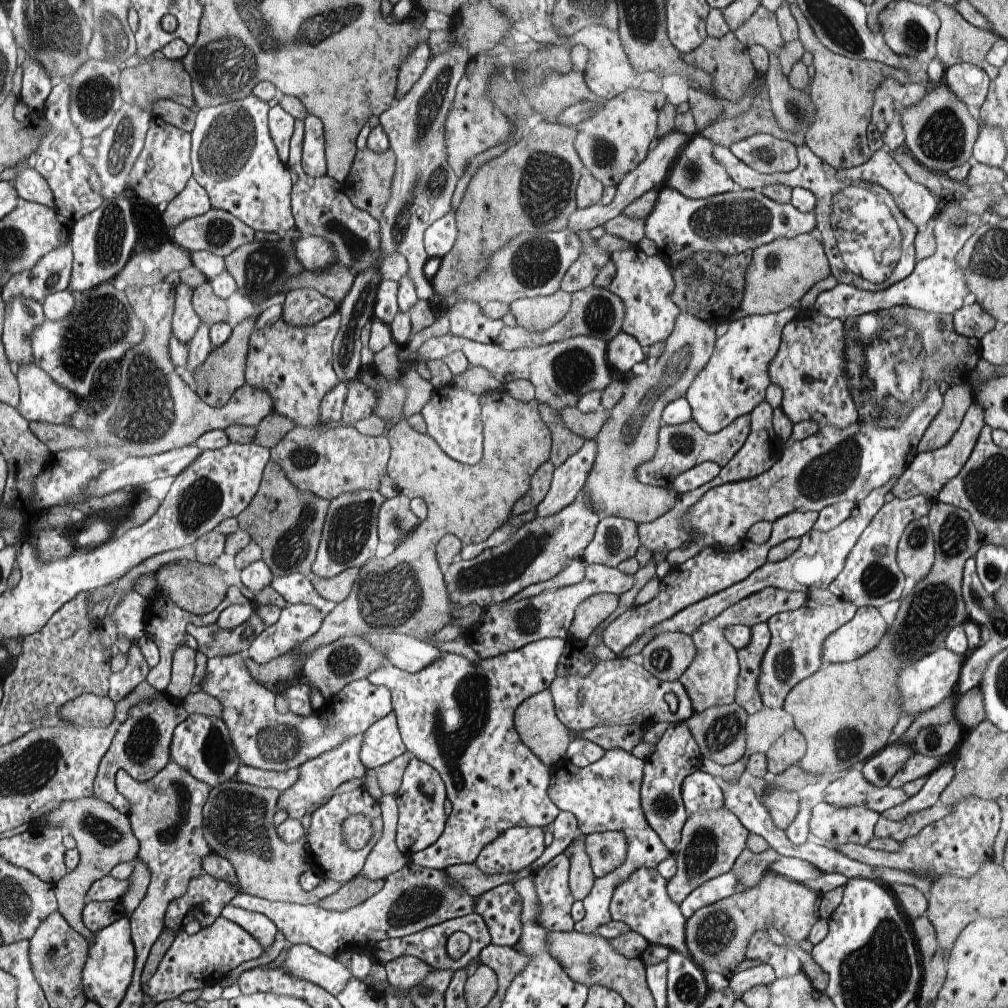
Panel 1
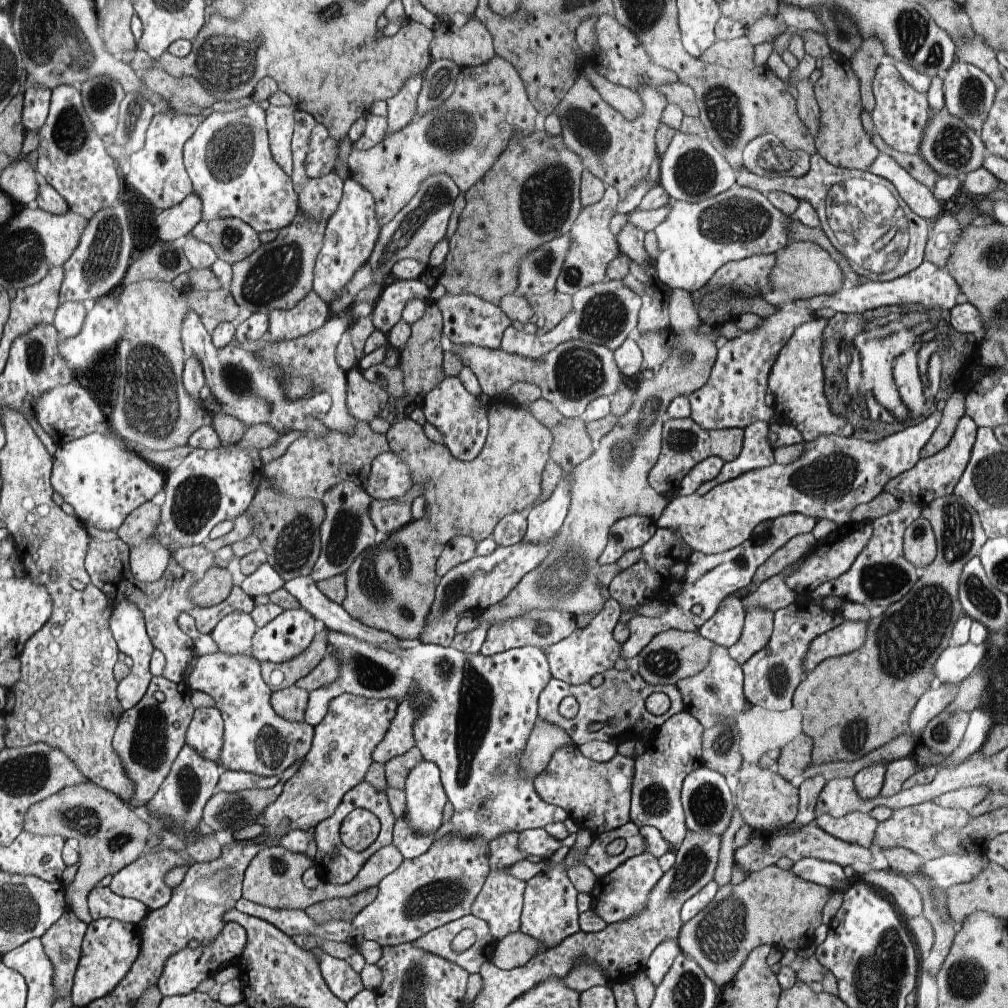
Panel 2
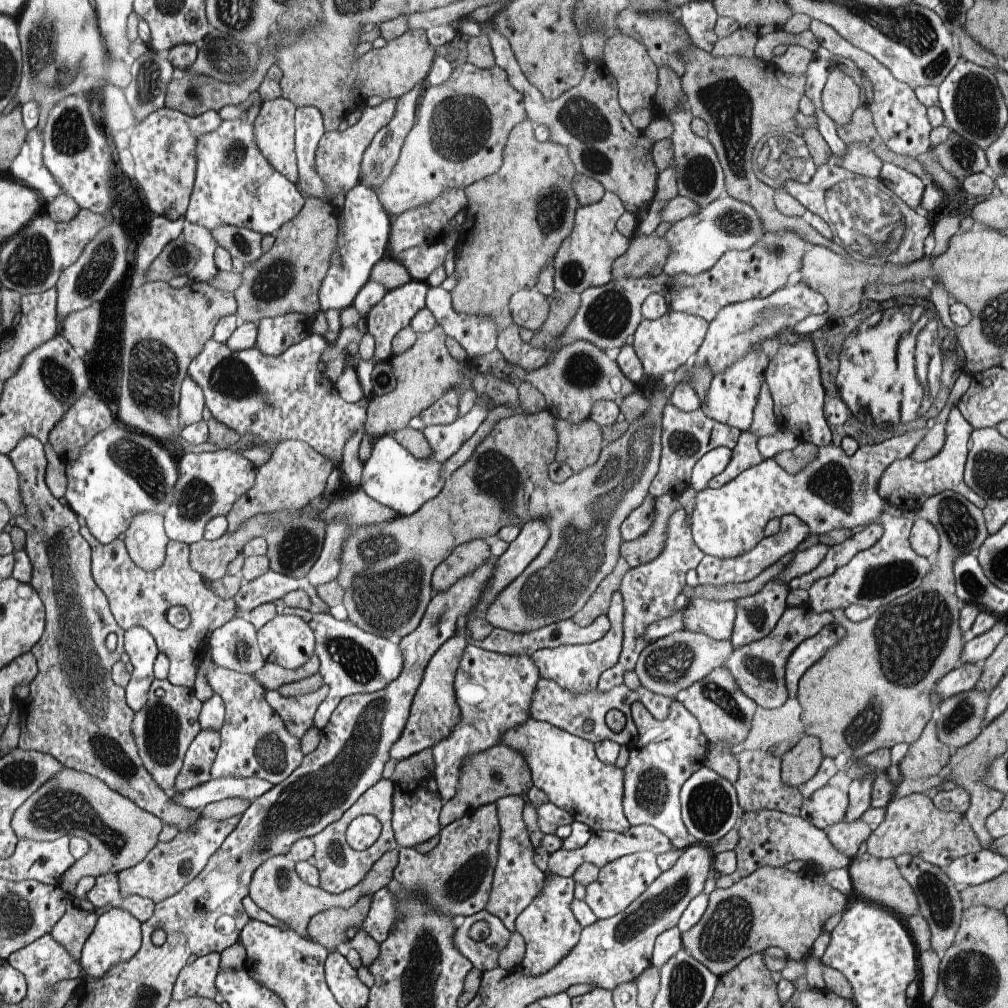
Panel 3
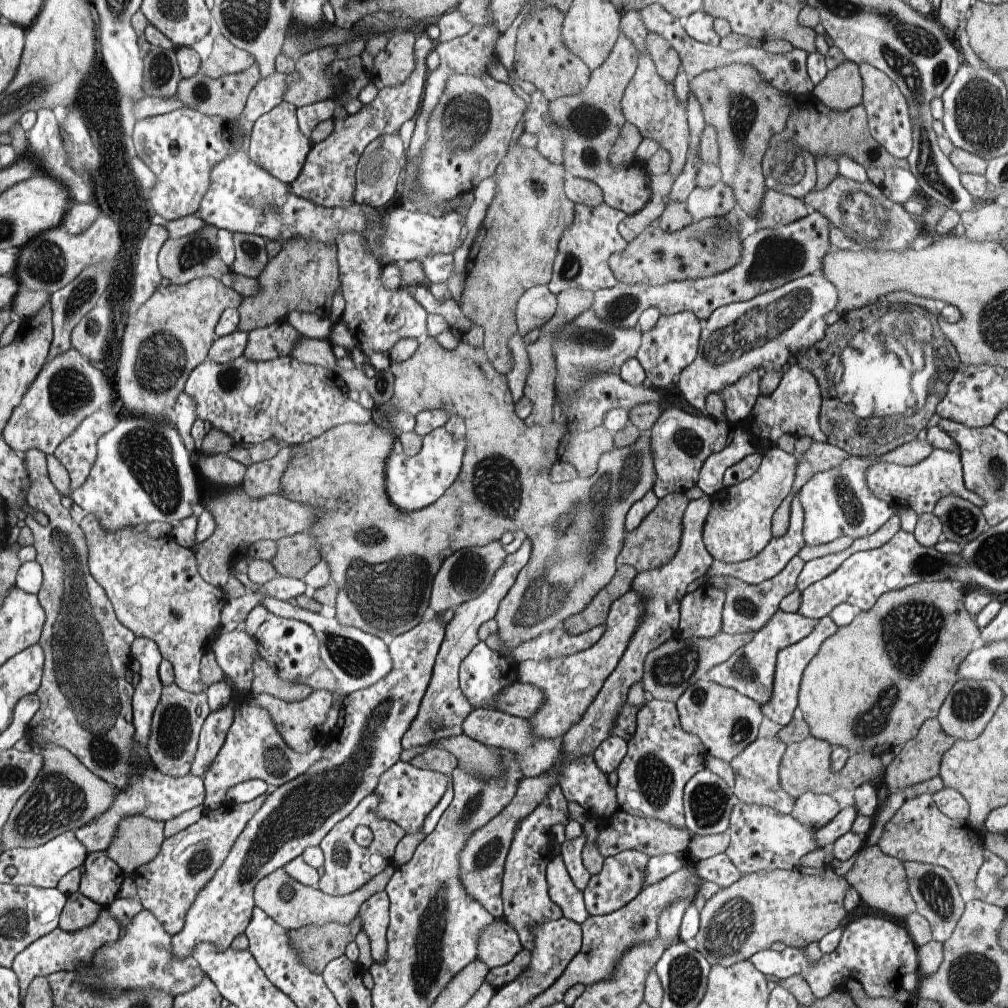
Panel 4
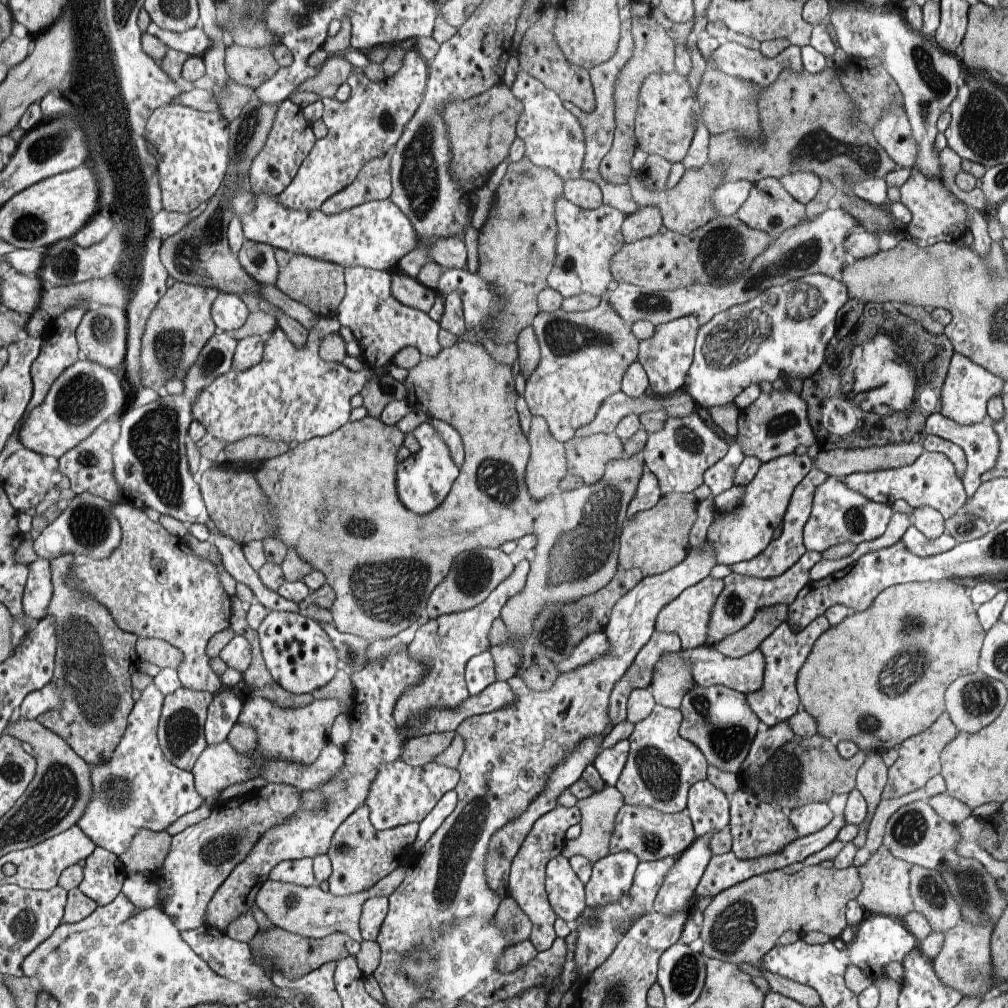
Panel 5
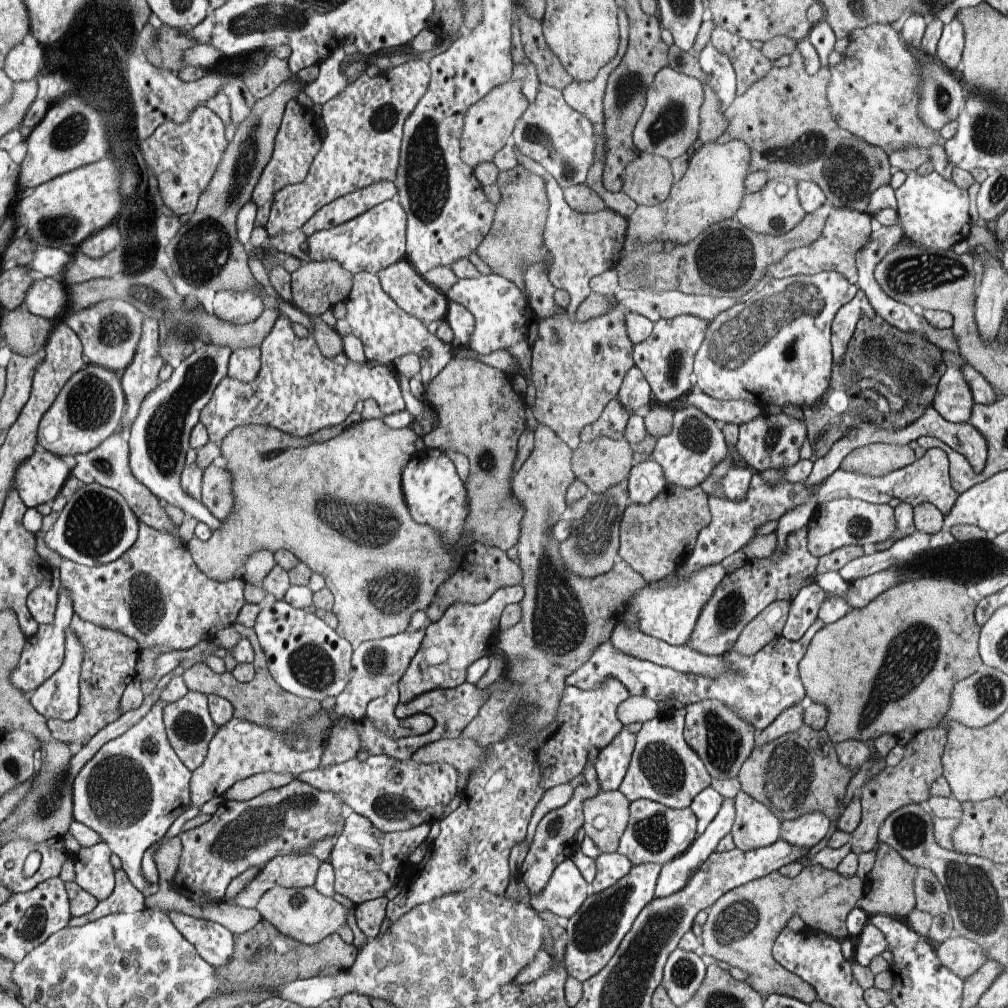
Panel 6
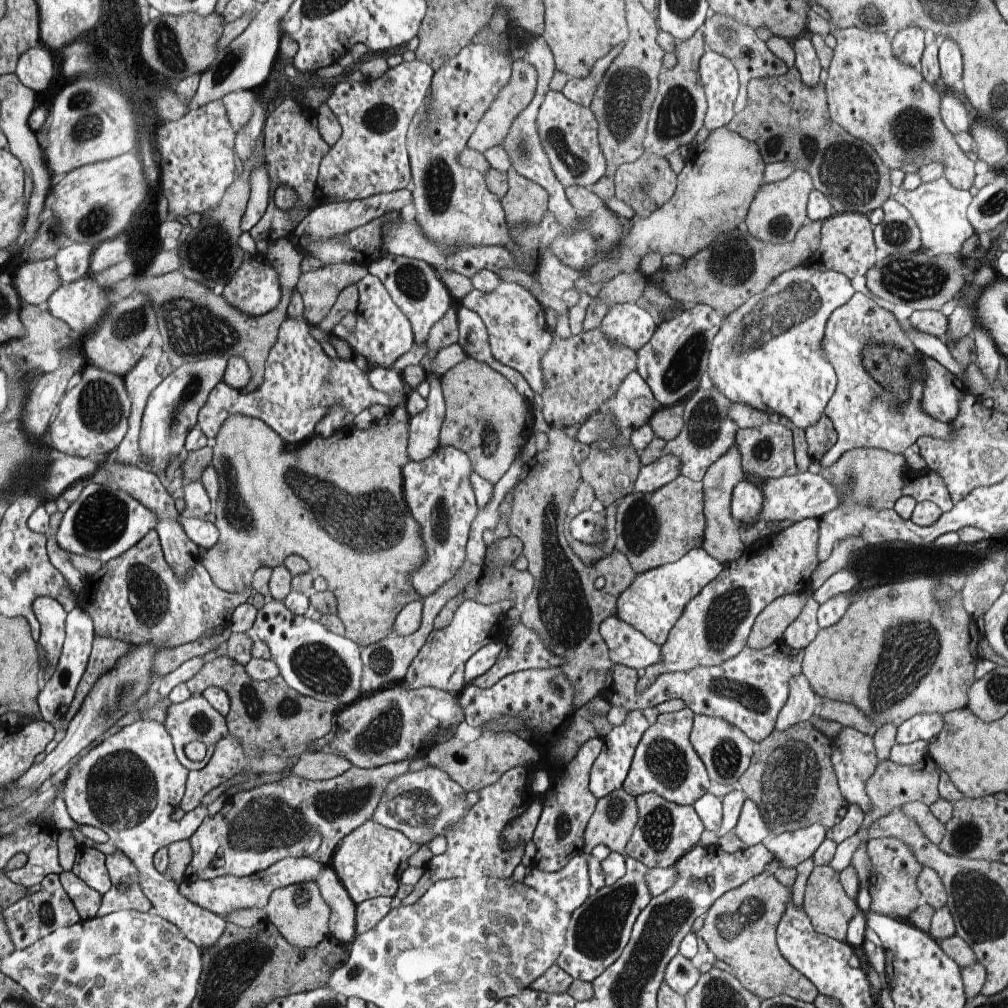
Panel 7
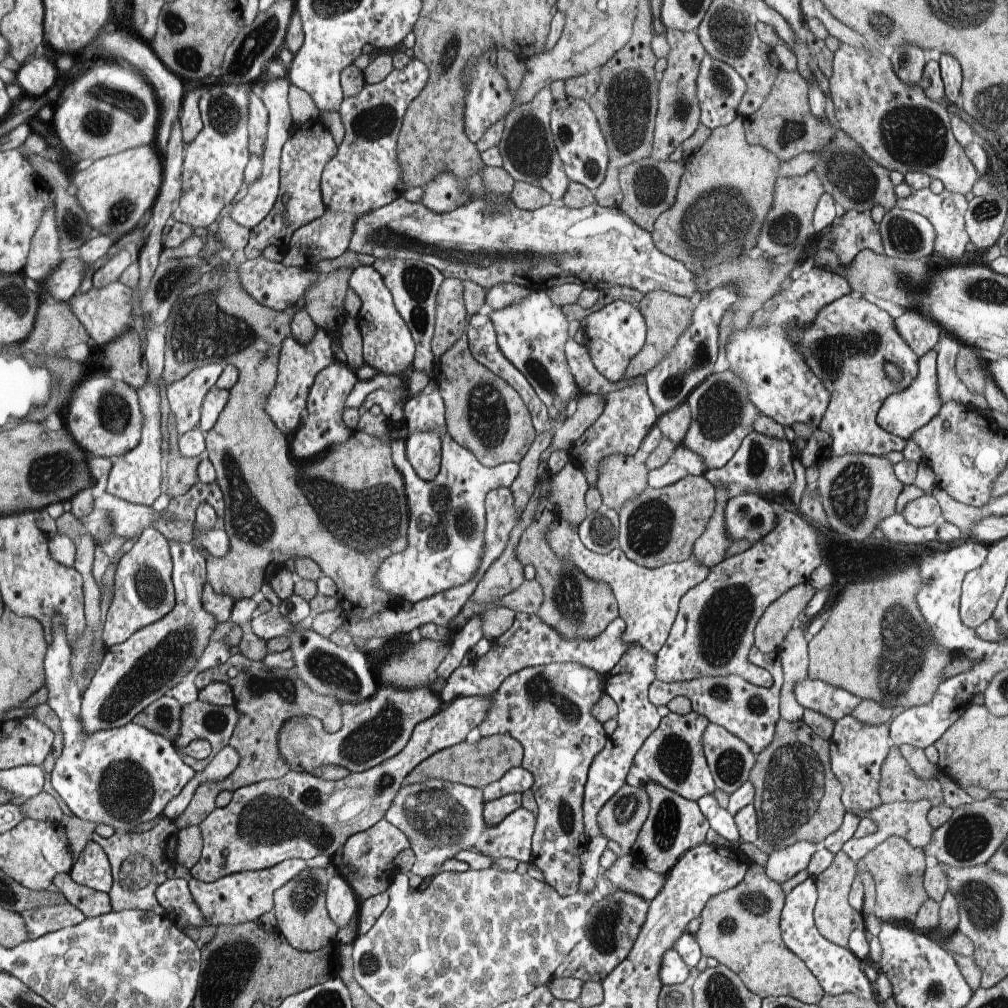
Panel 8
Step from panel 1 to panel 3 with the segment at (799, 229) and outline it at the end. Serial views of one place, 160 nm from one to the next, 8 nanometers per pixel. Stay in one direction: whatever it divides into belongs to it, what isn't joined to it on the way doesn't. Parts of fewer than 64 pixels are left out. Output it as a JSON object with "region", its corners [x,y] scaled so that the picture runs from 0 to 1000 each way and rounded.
{"region":[[[724,193],[710,197],[702,204],[696,205],[689,213],[667,222],[659,234],[666,244],[661,262],[657,268],[665,274],[684,272],[690,274],[704,268],[717,252],[725,248],[738,248],[756,238],[759,230],[756,219],[749,208],[736,199],[731,199]]]}

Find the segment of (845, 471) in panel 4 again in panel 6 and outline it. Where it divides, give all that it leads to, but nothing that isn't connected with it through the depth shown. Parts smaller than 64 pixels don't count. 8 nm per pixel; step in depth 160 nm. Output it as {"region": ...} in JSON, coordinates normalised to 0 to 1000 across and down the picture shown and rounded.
{"region":[[[834,494],[811,502],[801,525],[801,543],[804,550],[813,554],[843,540],[857,542],[882,537],[890,528],[890,520],[887,505],[883,501],[868,501],[853,495]]]}

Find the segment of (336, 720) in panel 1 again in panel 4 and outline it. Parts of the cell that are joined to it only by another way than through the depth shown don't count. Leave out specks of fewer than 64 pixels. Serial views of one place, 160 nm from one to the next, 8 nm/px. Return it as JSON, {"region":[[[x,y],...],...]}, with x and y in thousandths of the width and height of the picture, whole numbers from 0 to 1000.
{"region":[[[232,686],[233,711],[231,719],[228,720],[223,738],[211,754],[211,759],[207,760],[201,770],[203,777],[201,799],[206,805],[222,800],[225,784],[232,779],[258,773],[264,776],[268,782],[273,783],[292,774],[295,770],[302,769],[313,755],[319,752],[321,736],[318,733],[315,740],[308,747],[292,746],[280,734],[264,704],[251,697],[251,691],[249,688],[236,689]]]}

